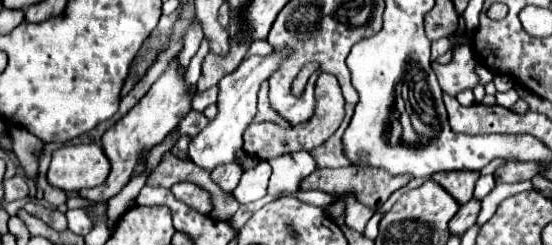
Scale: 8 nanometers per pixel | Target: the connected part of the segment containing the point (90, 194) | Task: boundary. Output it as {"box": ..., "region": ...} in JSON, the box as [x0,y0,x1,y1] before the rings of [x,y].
{"box":[79,56,197,202],"region":[[[175,56],[169,62],[163,76],[151,86],[151,90],[139,100],[139,104],[135,104],[127,116],[123,116],[115,126],[111,126],[103,134],[103,138],[101,138],[103,152],[111,160],[111,172],[103,184],[99,184],[97,188],[81,190],[79,196],[93,200],[93,202],[99,202],[99,200],[109,200],[117,192],[121,192],[121,188],[129,182],[129,178],[133,174],[139,152],[159,144],[181,122],[181,116],[185,116],[191,110],[191,102],[193,102],[195,94],[197,94],[197,86],[189,86],[185,82],[185,72],[181,70],[179,58]]]}

